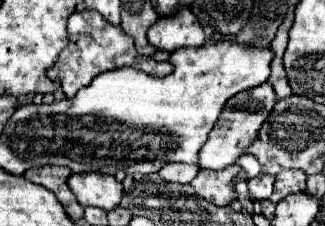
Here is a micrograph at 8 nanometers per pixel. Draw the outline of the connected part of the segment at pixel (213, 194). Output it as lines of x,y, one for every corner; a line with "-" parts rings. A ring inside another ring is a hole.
237,164
225,170
199,170
191,186
195,194
205,198
207,202
215,206
229,206
233,200
237,200
237,194
233,190
237,172
241,172

